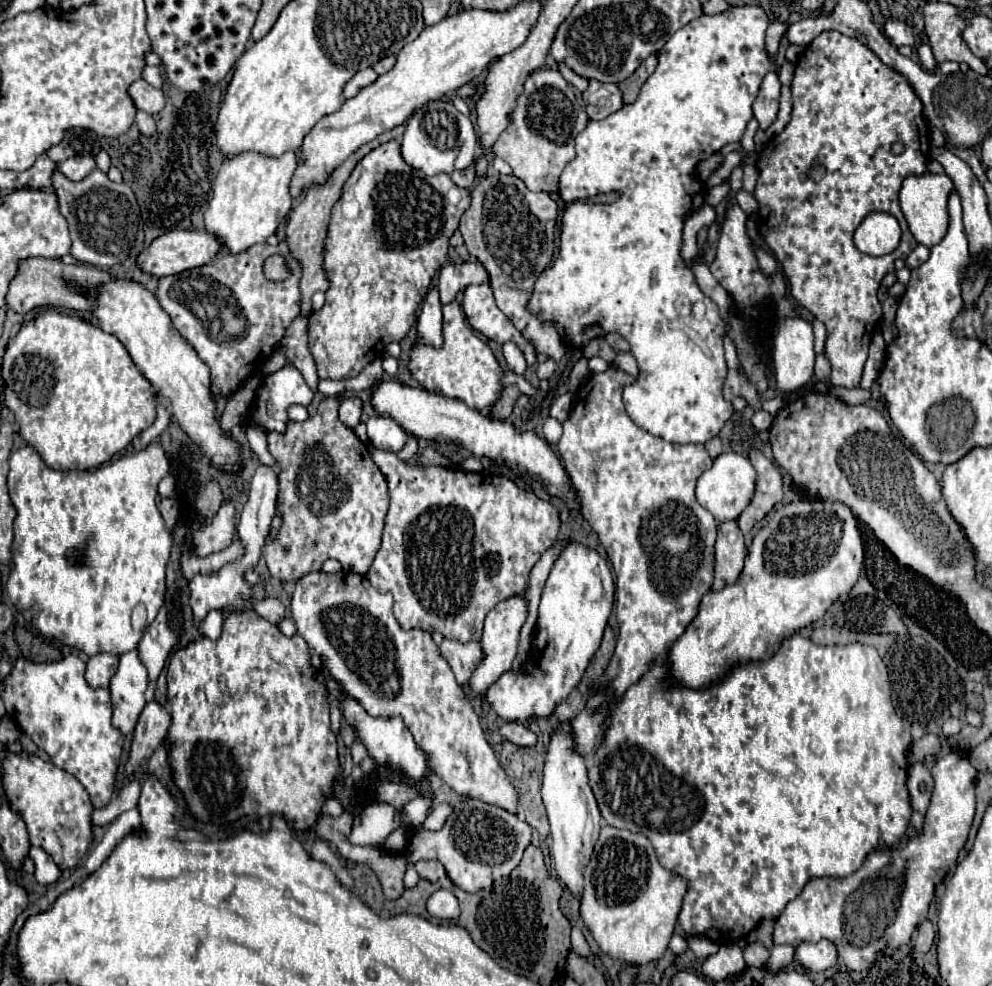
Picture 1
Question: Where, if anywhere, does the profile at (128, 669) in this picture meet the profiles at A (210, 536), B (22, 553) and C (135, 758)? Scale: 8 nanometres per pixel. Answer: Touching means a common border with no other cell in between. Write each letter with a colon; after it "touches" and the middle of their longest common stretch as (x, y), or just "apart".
A: apart
B: touches (128, 651)
C: touches (138, 718)

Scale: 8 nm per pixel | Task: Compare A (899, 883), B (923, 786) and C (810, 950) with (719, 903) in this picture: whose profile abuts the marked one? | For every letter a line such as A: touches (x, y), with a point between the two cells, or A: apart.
A: touches (835, 877)
B: touches (908, 789)
C: apart

